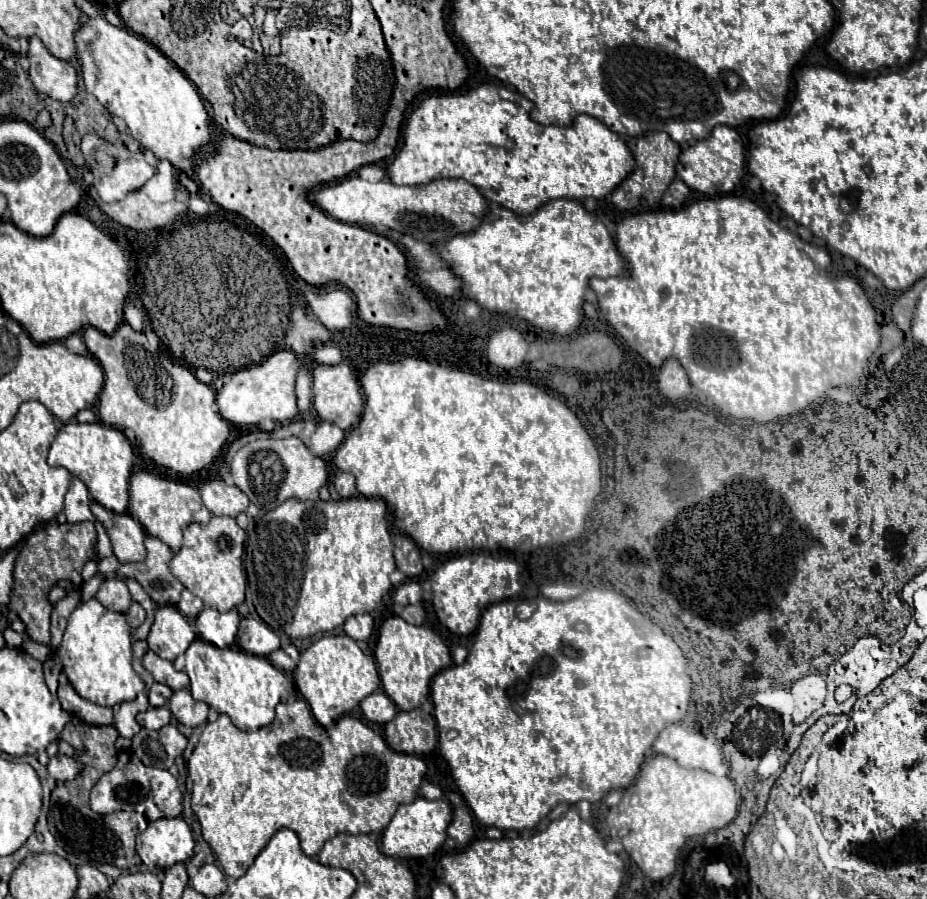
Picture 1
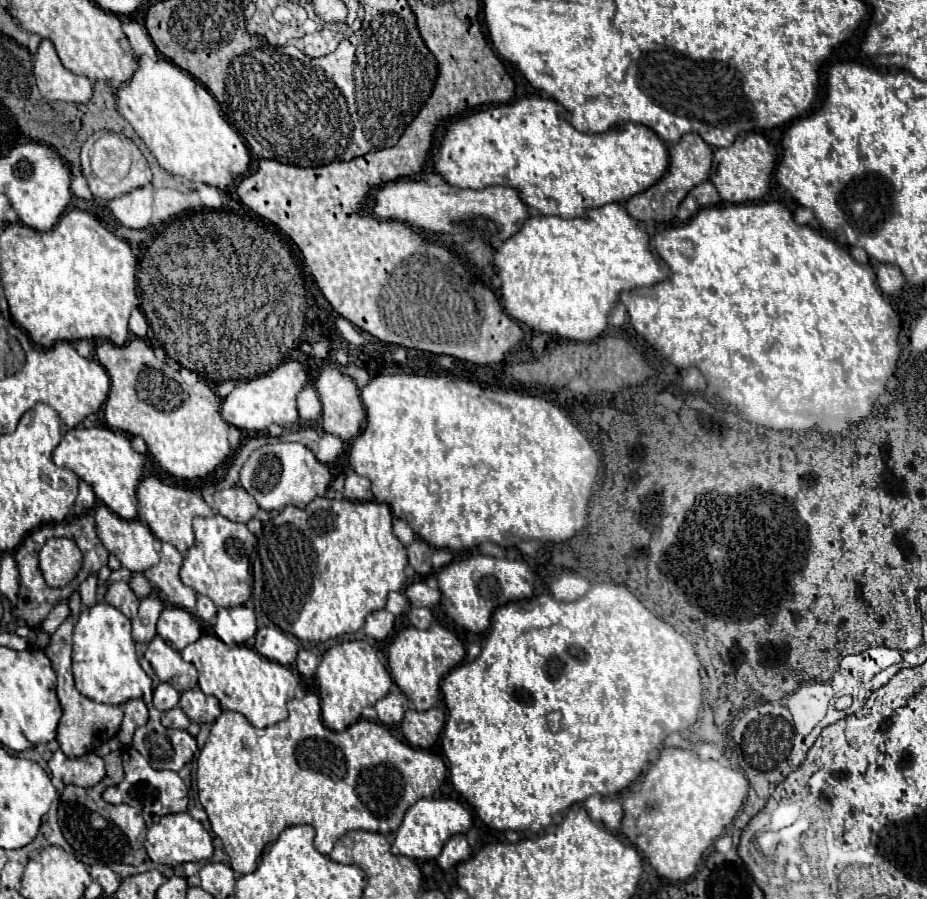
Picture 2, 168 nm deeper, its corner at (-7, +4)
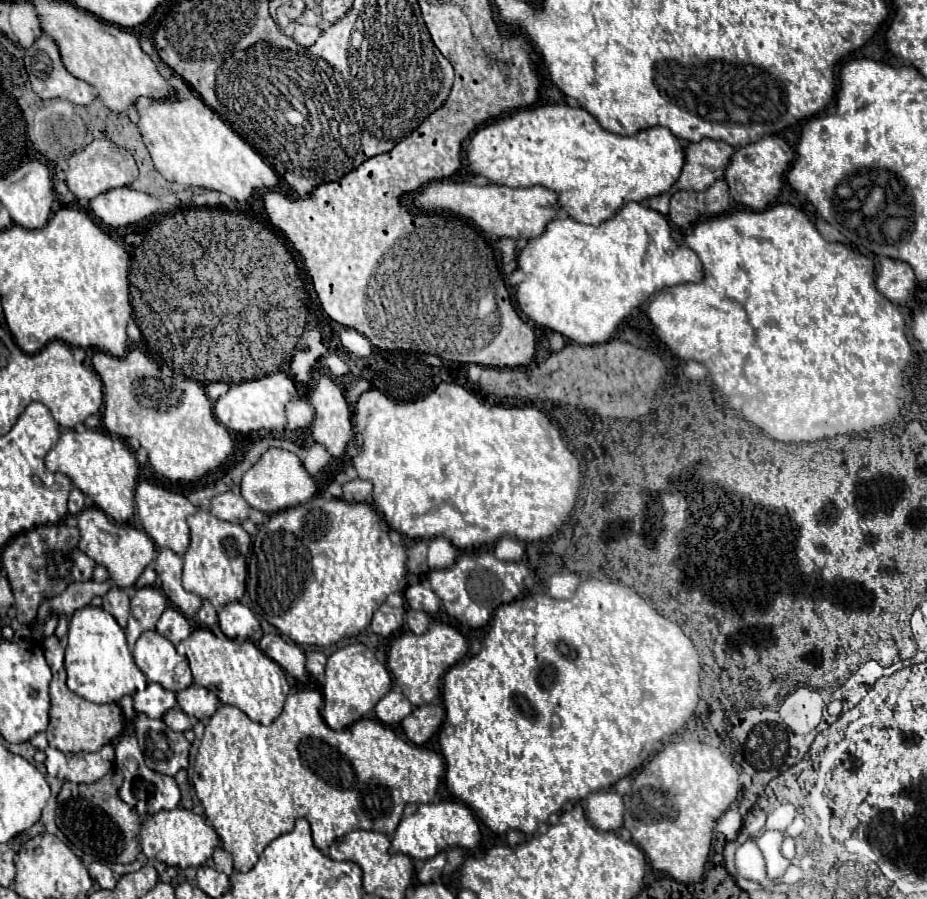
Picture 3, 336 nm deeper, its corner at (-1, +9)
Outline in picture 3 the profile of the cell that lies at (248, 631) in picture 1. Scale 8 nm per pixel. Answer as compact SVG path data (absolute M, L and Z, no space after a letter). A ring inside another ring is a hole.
M265 634L259 642L259 648L299 682L309 680L309 672L305 666L305 654L297 644L287 642L279 634Z

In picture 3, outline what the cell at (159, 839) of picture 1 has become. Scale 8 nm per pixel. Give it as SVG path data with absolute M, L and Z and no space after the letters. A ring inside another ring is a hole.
M173 808L173 810L161 810L153 814L141 826L141 846L147 858L155 858L167 866L199 868L213 856L215 848L219 846L219 836L201 816L185 808Z

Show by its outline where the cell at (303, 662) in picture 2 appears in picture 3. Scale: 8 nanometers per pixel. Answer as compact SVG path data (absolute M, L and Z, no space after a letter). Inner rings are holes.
M313 652L307 656L307 670L319 684L325 678L325 662L327 662L327 656L323 652Z

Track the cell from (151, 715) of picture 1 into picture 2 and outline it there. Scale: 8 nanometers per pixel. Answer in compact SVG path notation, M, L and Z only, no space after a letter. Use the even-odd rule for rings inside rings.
M175 707L175 709L169 709L167 713L161 715L161 725L163 727L175 727L175 729L187 729L189 719L179 707Z

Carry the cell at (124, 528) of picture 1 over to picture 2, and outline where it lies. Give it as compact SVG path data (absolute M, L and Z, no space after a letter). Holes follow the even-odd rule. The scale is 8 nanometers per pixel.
M97 505L97 507L95 507L95 521L97 521L97 533L99 533L105 549L107 549L109 553L113 553L113 555L121 561L121 565L123 565L125 569L143 573L145 569L153 567L153 565L159 561L159 553L157 553L157 545L155 545L157 537L155 537L155 535L151 533L151 529L149 529L145 523L141 523L139 519L127 521L127 519L123 519L123 517L115 515L115 513L113 513L111 509L107 509L105 505Z

